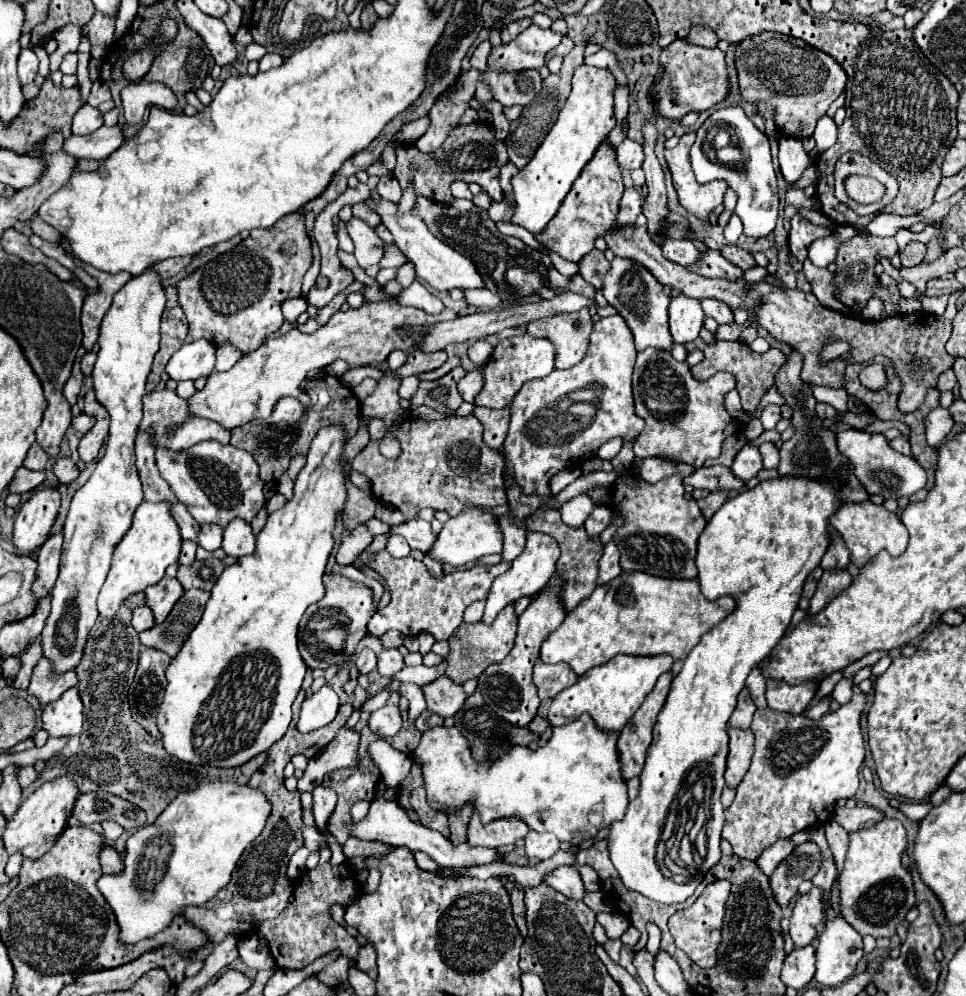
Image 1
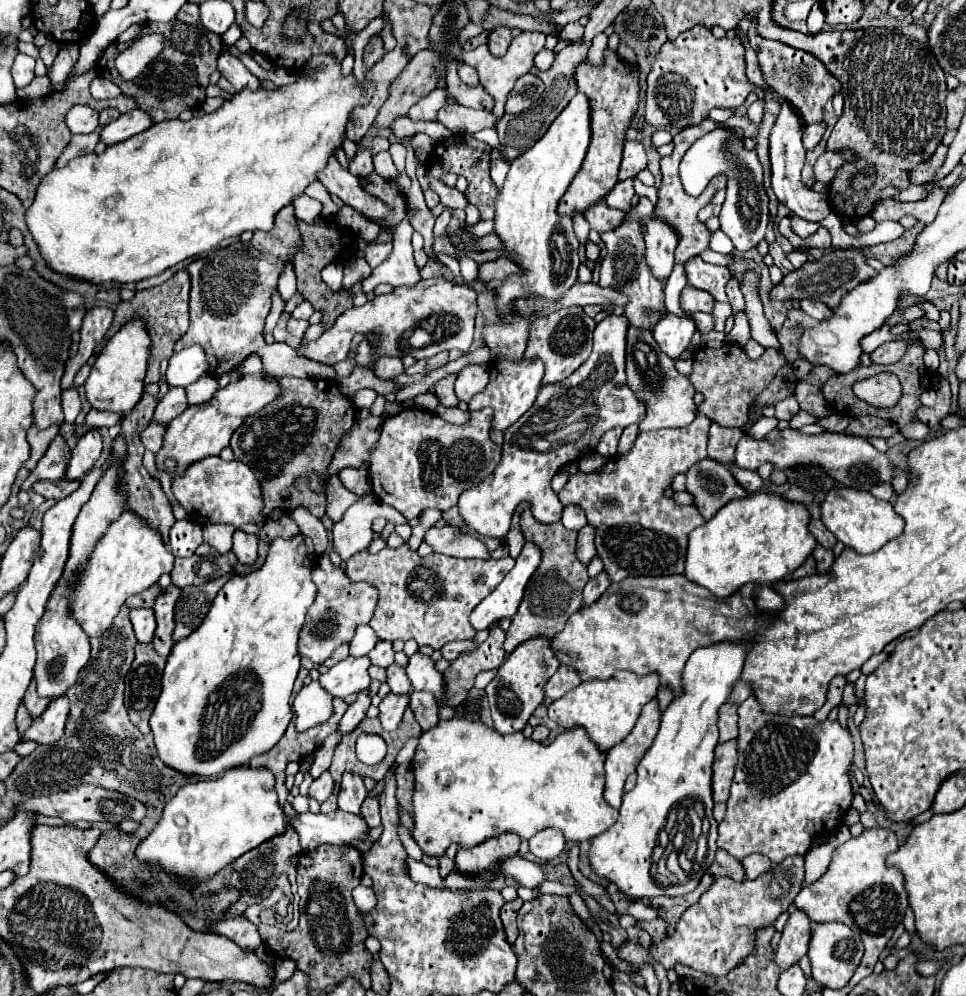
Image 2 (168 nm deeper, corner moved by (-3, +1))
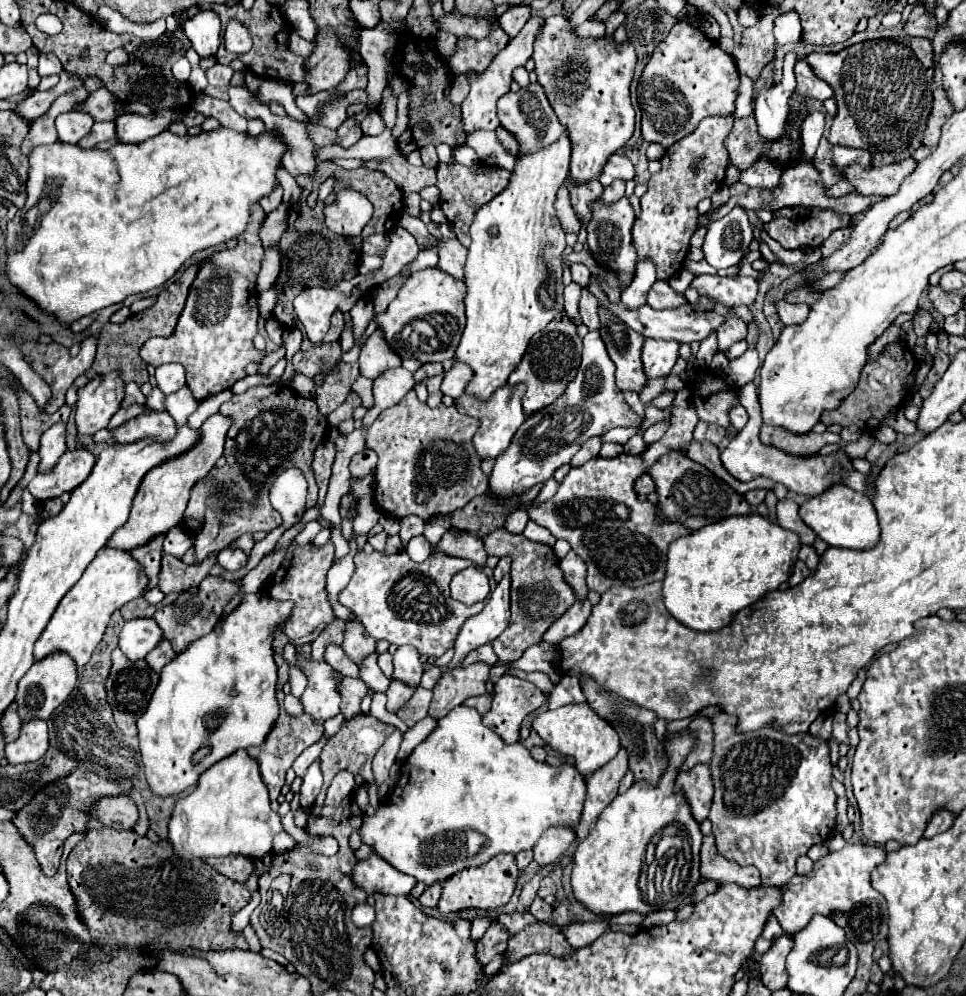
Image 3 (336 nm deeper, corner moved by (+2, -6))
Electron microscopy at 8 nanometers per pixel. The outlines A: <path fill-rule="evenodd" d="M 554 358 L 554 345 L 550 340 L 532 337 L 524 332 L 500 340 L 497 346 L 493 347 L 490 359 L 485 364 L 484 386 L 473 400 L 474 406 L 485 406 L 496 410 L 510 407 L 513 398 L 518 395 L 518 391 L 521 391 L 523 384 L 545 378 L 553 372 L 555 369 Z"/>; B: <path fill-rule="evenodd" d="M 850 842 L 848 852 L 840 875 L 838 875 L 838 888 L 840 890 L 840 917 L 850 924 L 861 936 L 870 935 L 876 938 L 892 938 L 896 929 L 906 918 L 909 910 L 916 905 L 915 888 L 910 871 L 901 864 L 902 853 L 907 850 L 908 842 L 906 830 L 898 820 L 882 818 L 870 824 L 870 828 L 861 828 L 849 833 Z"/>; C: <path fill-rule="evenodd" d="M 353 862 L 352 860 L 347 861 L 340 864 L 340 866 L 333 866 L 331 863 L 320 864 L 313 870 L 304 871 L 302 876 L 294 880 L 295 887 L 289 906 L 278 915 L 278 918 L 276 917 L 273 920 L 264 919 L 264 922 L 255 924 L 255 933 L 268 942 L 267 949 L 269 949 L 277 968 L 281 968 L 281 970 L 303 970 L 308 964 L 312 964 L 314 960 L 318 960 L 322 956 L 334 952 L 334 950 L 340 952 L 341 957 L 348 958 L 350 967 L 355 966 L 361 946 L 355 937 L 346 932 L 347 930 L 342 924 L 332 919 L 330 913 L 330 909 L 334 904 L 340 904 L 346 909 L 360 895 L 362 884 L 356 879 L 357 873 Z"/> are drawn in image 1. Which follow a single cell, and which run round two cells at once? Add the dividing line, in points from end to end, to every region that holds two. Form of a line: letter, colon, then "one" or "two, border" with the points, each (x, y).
A: one
B: one
C: one

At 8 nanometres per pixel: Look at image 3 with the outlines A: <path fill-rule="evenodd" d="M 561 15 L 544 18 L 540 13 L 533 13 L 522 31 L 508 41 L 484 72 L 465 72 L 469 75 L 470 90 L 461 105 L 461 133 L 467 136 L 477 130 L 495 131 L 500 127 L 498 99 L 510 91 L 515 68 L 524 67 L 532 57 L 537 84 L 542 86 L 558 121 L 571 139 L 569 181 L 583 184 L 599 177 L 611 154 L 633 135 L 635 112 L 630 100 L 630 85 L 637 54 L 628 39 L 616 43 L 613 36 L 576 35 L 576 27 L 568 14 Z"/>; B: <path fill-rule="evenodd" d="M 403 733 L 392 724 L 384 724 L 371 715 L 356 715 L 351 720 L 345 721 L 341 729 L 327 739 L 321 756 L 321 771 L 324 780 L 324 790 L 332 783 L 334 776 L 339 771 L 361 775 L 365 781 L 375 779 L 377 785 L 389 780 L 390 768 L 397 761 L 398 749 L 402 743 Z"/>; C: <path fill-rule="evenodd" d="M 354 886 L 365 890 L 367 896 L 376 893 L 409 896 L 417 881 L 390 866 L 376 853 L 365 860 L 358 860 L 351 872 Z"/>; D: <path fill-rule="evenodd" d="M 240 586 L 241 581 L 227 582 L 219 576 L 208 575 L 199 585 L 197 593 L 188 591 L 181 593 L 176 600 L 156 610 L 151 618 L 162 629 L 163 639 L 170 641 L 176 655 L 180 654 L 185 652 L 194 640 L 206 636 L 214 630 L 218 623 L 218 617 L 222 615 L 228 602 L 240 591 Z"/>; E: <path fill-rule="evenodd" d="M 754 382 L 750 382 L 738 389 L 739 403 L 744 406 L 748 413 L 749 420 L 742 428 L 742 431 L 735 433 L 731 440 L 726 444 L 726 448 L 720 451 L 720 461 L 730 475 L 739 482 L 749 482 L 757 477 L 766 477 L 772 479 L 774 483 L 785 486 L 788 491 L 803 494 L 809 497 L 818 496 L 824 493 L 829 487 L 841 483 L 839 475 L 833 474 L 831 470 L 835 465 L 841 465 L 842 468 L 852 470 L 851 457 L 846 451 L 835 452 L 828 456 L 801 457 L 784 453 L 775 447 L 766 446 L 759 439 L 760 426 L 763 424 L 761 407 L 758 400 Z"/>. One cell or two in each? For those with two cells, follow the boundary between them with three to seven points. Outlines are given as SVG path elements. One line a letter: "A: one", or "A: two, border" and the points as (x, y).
A: two, border (545, 18), (533, 43), (531, 56)
B: two, border (397, 729), (394, 729), (383, 740), (373, 755), (370, 767), (374, 778)
C: one
D: one
E: one

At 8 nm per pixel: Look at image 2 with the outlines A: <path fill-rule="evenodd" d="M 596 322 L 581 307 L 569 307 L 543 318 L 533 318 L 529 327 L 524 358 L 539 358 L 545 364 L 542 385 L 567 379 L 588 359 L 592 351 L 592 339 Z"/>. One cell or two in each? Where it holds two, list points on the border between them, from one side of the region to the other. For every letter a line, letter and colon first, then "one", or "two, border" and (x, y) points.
A: one

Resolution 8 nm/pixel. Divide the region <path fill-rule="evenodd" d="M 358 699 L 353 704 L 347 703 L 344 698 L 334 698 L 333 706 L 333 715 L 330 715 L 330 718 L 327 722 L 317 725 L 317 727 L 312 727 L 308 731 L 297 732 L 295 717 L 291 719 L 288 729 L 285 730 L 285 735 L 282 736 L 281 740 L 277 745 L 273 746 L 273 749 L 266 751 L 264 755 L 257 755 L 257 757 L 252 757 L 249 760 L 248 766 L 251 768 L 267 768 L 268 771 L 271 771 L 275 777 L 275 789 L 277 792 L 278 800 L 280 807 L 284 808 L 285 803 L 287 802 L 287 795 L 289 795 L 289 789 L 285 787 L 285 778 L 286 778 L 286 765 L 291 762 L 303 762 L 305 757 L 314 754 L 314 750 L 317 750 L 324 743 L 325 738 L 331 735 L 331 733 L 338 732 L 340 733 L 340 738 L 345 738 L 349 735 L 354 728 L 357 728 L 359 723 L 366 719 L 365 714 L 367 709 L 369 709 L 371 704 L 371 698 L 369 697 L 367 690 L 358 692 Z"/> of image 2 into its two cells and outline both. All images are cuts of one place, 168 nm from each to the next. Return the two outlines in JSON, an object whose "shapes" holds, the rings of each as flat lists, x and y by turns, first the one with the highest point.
{"shapes":[[[367,690,358,692,358,699,353,704,349,704,347,712,345,712,344,717,339,722,336,732,340,733,340,738,345,738,349,735,354,728,357,728,359,723,366,719,365,714,367,709,369,709,371,704,371,698,369,697]],[[334,698,333,706,333,715,330,715,329,720,321,725,317,725,317,727,308,729,308,731,297,732,295,717,293,717,288,725,288,729,285,730,285,735,282,736,277,745,273,746,273,749,266,751,264,755,257,755,257,757,252,757,252,759,249,760,248,766,251,768,263,767,273,773,275,777,274,787,277,792,280,807,284,808,284,805,287,802,287,795,289,795,290,791,287,787,285,787,286,765,295,761,303,762,305,757,314,754,314,750,321,747,322,743,325,741,325,738,331,735,331,733,336,732,339,722,344,717,345,712,347,712,347,708,349,708,349,703,347,703,344,698]]]}

